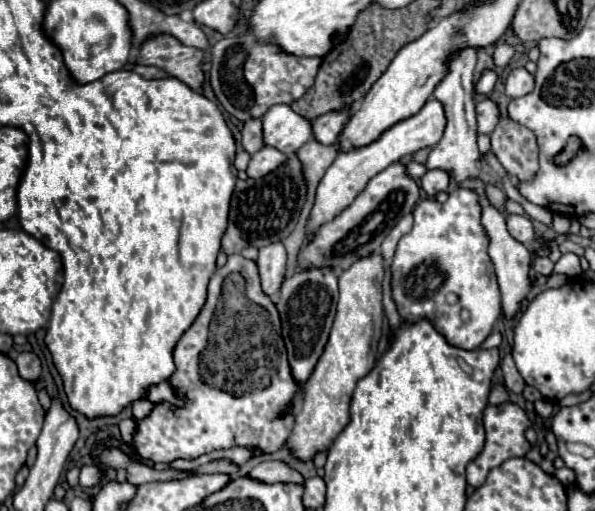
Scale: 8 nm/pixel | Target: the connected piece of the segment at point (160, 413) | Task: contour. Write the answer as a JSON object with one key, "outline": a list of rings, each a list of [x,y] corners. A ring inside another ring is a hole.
{"outline":[[[232,254],[228,262],[214,272],[206,306],[196,318],[196,324],[192,324],[176,344],[174,362],[176,372],[170,382],[176,392],[186,394],[188,404],[186,408],[174,408],[168,402],[160,402],[148,418],[136,422],[134,446],[142,458],[170,464],[178,458],[196,460],[218,448],[254,446],[264,452],[276,452],[286,444],[294,416],[288,412],[288,420],[282,418],[298,392],[298,384],[290,374],[286,346],[280,336],[278,310],[260,290],[254,260]],[[244,280],[256,286],[250,298],[252,302],[244,296]]]}

